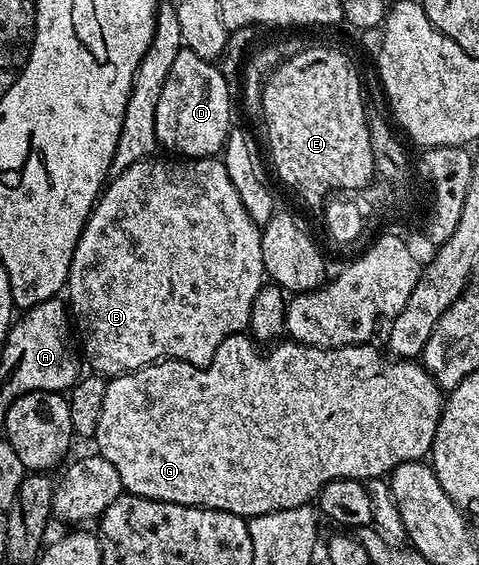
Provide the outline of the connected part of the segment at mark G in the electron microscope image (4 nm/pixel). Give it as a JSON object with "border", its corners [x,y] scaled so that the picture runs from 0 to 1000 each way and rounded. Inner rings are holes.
{"border":[[[503,589],[472,596],[472,604],[463,604],[463,611],[455,611],[455,618],[447,625],[447,632],[438,639],[438,646],[428,650],[407,650],[395,642],[384,642],[378,635],[344,635],[330,642],[313,642],[307,650],[290,650],[286,657],[265,657],[259,664],[246,664],[225,671],[225,687],[221,688],[221,704],[213,710],[213,738],[205,738],[205,759],[196,772],[198,796],[213,809],[221,809],[221,816],[230,816],[230,823],[238,823],[238,830],[246,830],[246,844],[255,844],[255,858],[261,871],[288,880],[305,880],[307,883],[328,883],[330,887],[347,887],[349,890],[370,890],[372,894],[388,894],[390,897],[428,897],[430,901],[455,901],[457,904],[478,904],[491,912],[524,915],[543,910],[572,908],[574,903],[614,901],[622,896],[645,894],[666,878],[668,869],[689,851],[699,848],[749,848],[766,851],[770,848],[804,846],[825,827],[841,819],[858,819],[877,816],[900,800],[902,782],[906,781],[906,766],[919,750],[919,735],[927,727],[929,694],[910,680],[906,667],[875,641],[856,635],[829,635],[812,632],[800,619],[793,621],[785,614],[777,614],[775,605],[745,607],[739,614],[649,614],[637,607],[616,604],[599,604],[601,607],[578,605],[570,621],[559,621],[549,628],[541,621],[537,609],[530,605],[526,593]]]}

